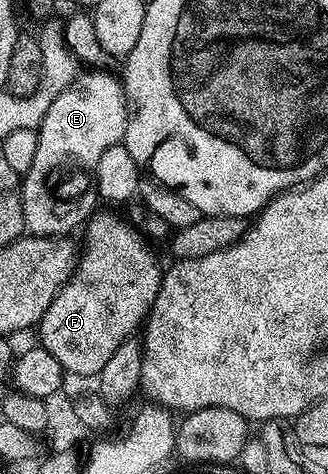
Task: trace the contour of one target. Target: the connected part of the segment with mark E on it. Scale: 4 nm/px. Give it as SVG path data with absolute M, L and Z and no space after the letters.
M81 72L70 87L50 103L50 111L46 111L46 119L42 119L38 151L21 182L24 225L31 236L65 236L76 225L81 226L93 210L93 194L84 194L91 190L92 172L106 147L123 142L124 128L128 126L124 86L117 74L115 77L108 72Z

